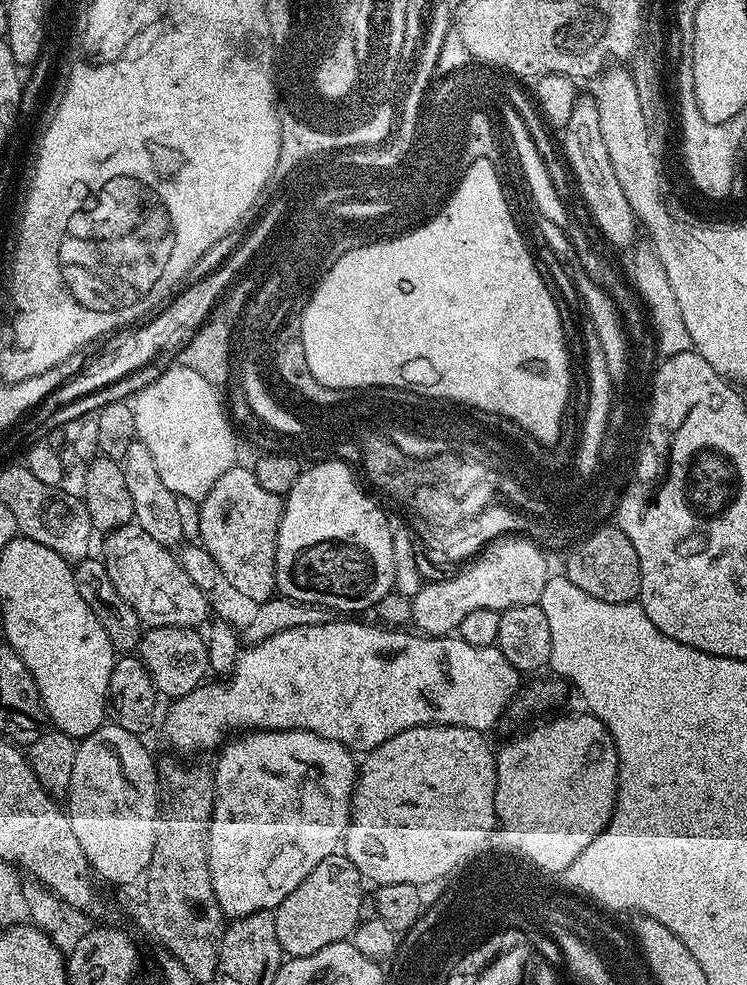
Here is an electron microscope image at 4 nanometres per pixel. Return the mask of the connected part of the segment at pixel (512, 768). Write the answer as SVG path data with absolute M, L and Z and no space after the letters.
M583 714L584 716L560 716L552 720L548 725L540 724L537 728L529 730L525 736L504 744L495 753L496 758L496 818L498 826L504 832L506 838L510 838L510 846L524 849L528 857L528 864L533 869L545 872L567 873L570 862L598 838L598 834L604 832L604 827L612 821L612 811L616 808L616 779L618 778L618 754L612 741L612 735L606 730L606 726L597 716Z

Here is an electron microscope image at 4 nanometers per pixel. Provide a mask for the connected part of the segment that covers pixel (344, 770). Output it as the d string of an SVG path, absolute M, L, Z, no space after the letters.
M245 731L235 738L229 739L219 749L214 775L216 777L216 801L212 807L212 821L208 831L208 861L210 862L210 878L214 886L214 894L218 898L220 908L229 921L241 920L255 912L272 912L298 886L302 886L302 878L322 862L322 858L337 855L344 843L348 817L352 815L352 792L356 788L358 760L352 749L342 746L336 740L322 738L313 732L257 732Z

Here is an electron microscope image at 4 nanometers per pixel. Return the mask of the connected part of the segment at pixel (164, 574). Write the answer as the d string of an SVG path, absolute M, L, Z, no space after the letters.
M134 522L124 524L121 528L107 533L102 559L110 574L110 582L114 582L114 590L134 606L134 614L138 614L141 625L148 628L162 626L178 626L179 628L195 628L207 625L210 620L210 601L204 590L191 580L180 565L177 553L173 549L162 546L162 542L154 542L146 530L142 530Z

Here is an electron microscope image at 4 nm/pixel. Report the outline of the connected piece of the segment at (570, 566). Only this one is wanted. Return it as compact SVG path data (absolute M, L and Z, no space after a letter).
M606 524L583 537L570 550L573 551L566 560L564 575L578 589L590 594L591 597L598 598L599 601L615 604L633 603L639 597L641 590L638 554L631 535L614 527L618 526Z

